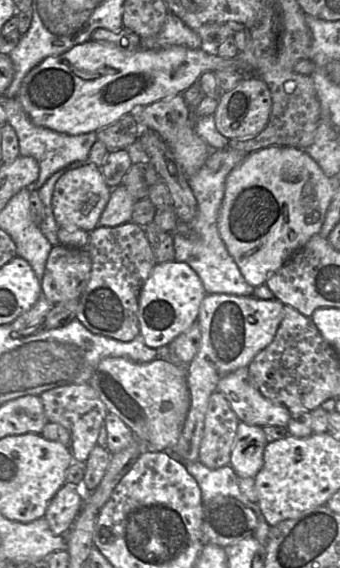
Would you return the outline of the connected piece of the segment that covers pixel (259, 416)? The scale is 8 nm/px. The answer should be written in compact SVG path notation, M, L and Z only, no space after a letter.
M247 367L225 375L217 390L227 399L241 422L248 425L287 427L291 413L265 398L252 384Z

